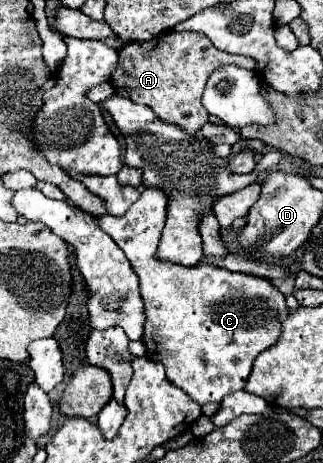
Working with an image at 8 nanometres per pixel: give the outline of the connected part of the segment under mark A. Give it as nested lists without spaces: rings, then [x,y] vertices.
[[[164,32],[148,42],[126,44],[120,50],[120,62],[112,74],[112,84],[120,88],[120,92],[126,92],[130,100],[150,106],[160,120],[178,124],[186,132],[196,134],[208,122],[208,112],[202,106],[204,86],[210,74],[224,64],[254,70],[254,60],[216,50],[202,34]]]

